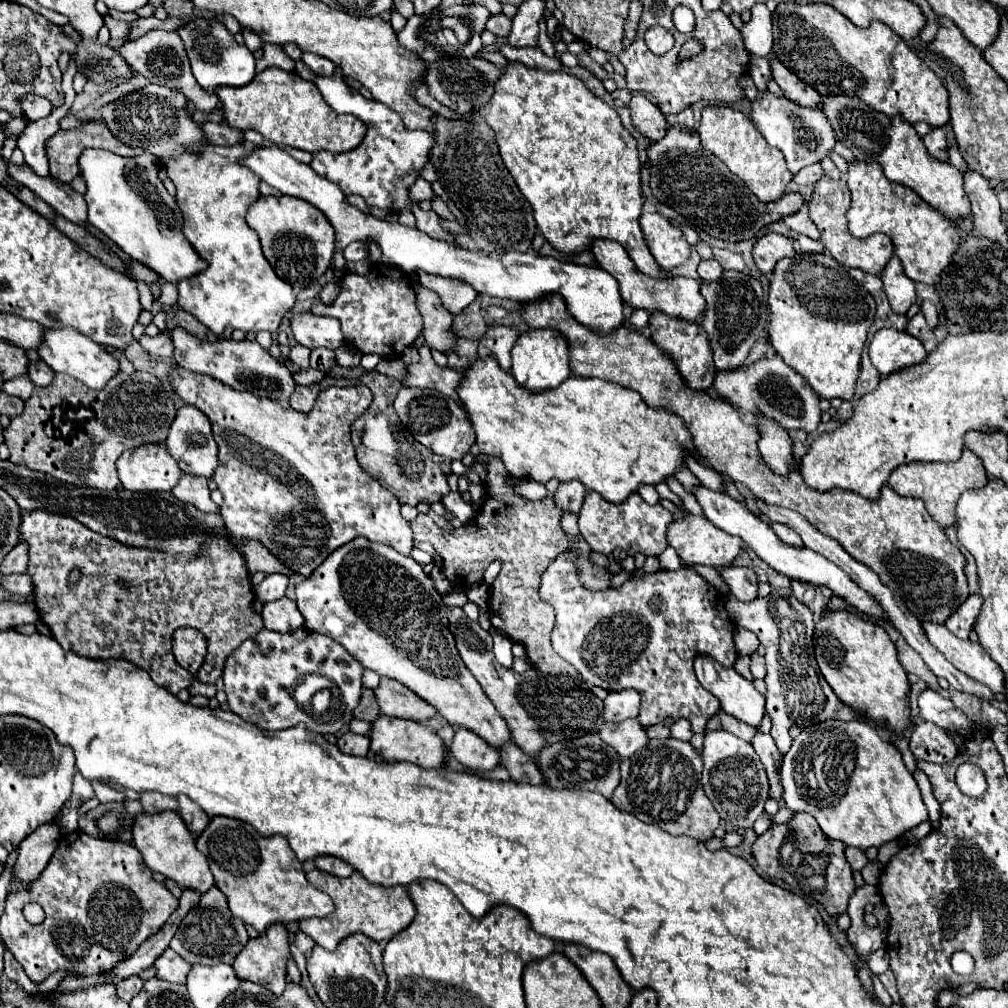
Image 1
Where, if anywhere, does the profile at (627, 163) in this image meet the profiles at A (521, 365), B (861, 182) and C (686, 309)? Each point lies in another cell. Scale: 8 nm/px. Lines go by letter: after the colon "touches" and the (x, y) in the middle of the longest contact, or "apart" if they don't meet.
A: apart
B: apart
C: touches (628, 254)

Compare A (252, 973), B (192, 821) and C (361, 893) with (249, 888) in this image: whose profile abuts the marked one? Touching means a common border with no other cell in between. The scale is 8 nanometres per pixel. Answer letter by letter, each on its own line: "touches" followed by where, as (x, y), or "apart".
A: touches (273, 925)
B: touches (204, 828)
C: touches (326, 894)

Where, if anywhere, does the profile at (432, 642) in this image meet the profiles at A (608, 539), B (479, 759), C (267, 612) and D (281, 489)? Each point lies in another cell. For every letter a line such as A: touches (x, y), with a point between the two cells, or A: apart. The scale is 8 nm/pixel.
A: apart
B: touches (478, 736)
C: touches (300, 612)
D: touches (351, 540)

